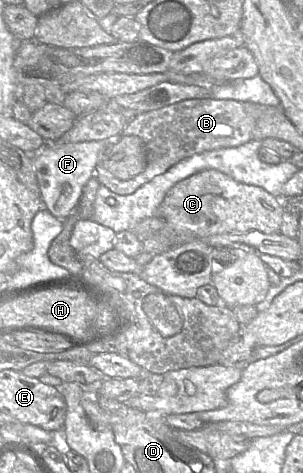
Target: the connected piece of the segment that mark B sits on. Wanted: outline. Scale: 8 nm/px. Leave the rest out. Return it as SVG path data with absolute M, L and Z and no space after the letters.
M202 98L183 100L160 109L138 114L129 120L128 124L122 131L122 135L135 135L143 140L147 150L147 165L144 171L131 179L120 180L114 177L103 166L101 158L96 166L94 177L96 177L100 184L104 185L114 193L119 195L132 194L143 184L151 181L154 177L163 174L170 167L185 158L205 151L238 147L249 141L256 140L254 139L254 129L257 123L272 123L274 114L278 114L279 110L282 111L280 106L273 107L253 102Z

